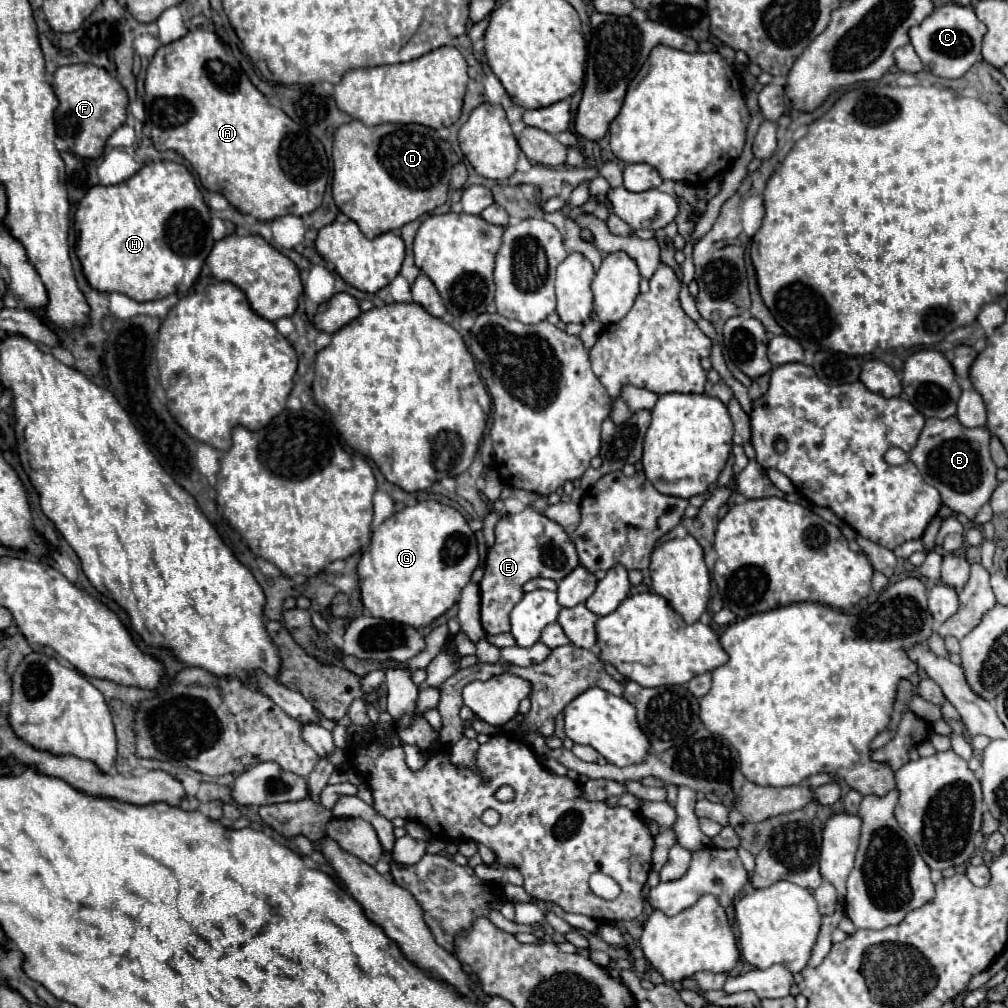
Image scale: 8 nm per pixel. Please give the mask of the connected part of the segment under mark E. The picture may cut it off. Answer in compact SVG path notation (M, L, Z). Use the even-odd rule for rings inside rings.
M527 507L521 513L505 515L499 519L495 527L495 545L487 555L485 575L479 583L481 587L481 625L485 633L507 633L509 629L509 613L515 603L523 597L523 583L545 577L553 581L561 581L579 565L579 557L575 545L567 537L567 533L553 521L549 521L543 513L537 513L533 507Z

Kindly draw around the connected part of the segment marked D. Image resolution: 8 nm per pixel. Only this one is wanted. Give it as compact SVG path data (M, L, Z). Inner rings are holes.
M351 121L347 125L341 125L335 133L335 139L333 139L333 183L331 183L333 199L335 199L335 205L339 207L339 211L343 215L347 215L351 221L355 221L359 225L359 229L363 231L363 235L369 237L369 239L373 239L381 233L399 229L399 227L419 219L421 215L433 211L435 207L443 205L447 201L449 179L451 179L451 151L447 147L447 143L437 135L435 129L429 129L429 127L423 127L423 125L375 125L375 127L367 127L361 121Z

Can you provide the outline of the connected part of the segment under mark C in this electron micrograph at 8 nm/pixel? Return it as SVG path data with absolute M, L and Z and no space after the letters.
M947 3L943 7L937 7L921 25L915 25L909 29L911 45L915 47L919 59L923 61L925 69L929 69L937 77L945 79L957 79L963 77L971 65L981 55L981 39L985 35L985 25L977 19L975 11L957 3Z

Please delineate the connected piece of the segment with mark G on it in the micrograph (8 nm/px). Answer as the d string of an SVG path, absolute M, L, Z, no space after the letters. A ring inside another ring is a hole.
M437 501L405 507L375 529L369 551L359 563L363 607L373 617L415 629L427 627L455 605L477 565L475 535L457 509Z

